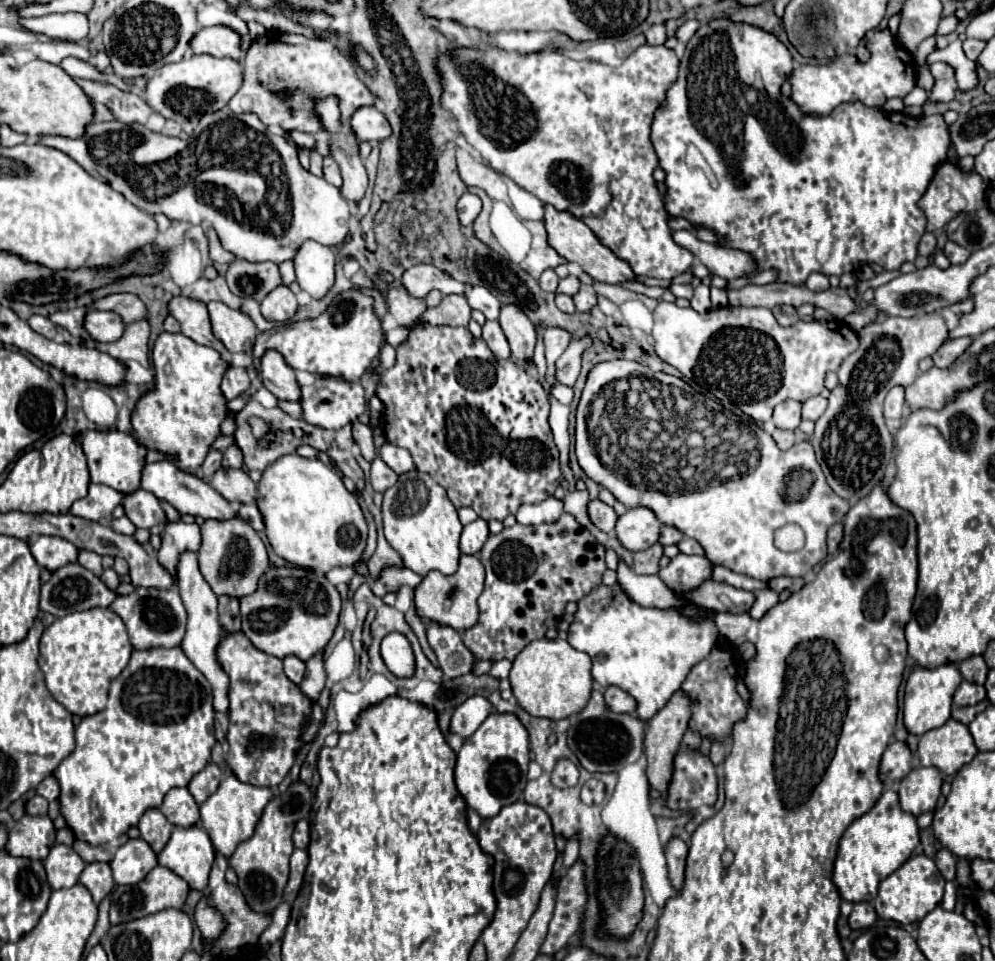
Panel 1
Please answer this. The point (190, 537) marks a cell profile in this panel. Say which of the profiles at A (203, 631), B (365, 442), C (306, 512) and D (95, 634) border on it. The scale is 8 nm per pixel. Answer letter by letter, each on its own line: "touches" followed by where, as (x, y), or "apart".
A: touches (179, 561)
B: apart
C: apart
D: apart

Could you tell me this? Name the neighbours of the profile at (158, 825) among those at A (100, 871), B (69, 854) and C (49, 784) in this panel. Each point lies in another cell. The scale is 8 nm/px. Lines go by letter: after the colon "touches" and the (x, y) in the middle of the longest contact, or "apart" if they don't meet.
A: apart
B: apart
C: apart

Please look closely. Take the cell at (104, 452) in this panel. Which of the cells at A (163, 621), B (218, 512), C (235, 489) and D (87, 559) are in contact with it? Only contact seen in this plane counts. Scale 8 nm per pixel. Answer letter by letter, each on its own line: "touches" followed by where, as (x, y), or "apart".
A: apart
B: touches (140, 475)
C: apart
D: apart

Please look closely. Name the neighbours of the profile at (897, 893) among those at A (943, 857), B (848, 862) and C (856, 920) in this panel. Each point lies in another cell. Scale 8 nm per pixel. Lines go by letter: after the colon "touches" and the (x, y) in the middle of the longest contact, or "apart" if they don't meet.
A: touches (939, 870)
B: touches (899, 865)
C: touches (875, 910)

